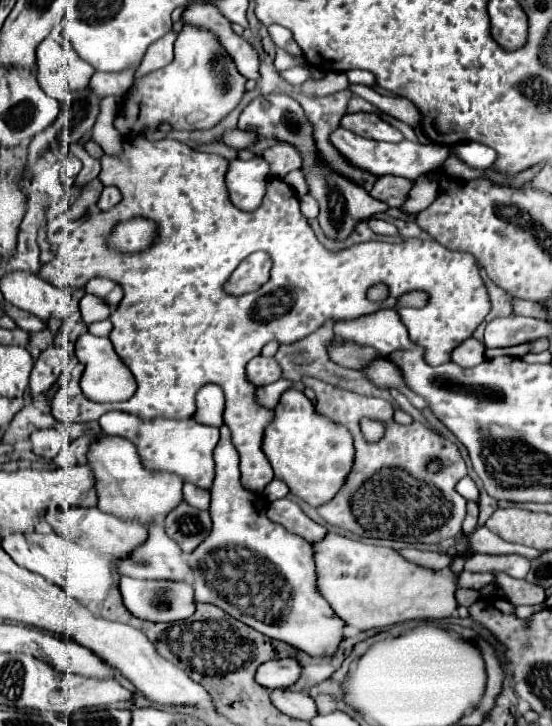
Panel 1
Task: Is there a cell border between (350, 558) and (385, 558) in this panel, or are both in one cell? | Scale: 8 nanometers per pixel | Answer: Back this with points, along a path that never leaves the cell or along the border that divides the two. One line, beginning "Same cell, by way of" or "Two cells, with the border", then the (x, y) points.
Same cell, by way of (368, 558)

